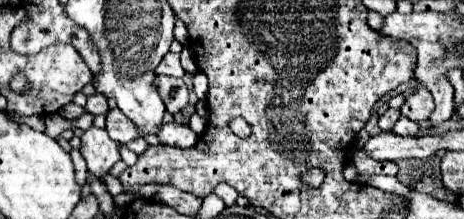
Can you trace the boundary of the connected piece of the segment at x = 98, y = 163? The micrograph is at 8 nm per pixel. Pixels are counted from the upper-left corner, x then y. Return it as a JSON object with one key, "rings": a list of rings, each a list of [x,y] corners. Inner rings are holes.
{"rings":[[[90,127],[82,135],[82,157],[86,159],[88,171],[96,177],[106,175],[116,161],[120,161],[118,153],[118,143],[114,143],[108,135],[106,129]]]}

